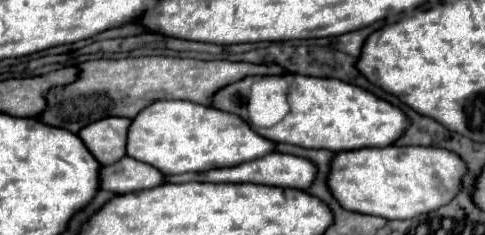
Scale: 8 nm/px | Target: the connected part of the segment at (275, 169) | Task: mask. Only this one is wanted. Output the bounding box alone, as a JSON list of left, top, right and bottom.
[186,154,316,190]

